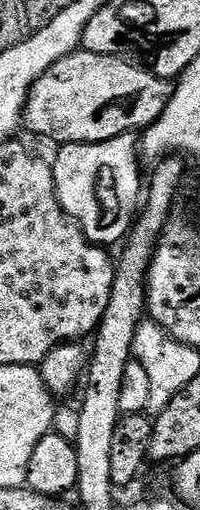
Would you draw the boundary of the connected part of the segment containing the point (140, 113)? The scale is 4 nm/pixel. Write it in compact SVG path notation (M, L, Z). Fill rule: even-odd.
M82 50L71 52L35 80L23 106L22 127L28 128L35 136L56 140L56 145L59 146L96 144L118 136L142 133L143 129L157 123L165 106L169 106L173 84L172 81L162 80L157 74L153 74L150 67L138 68L135 64L138 63L121 56L106 56Z

